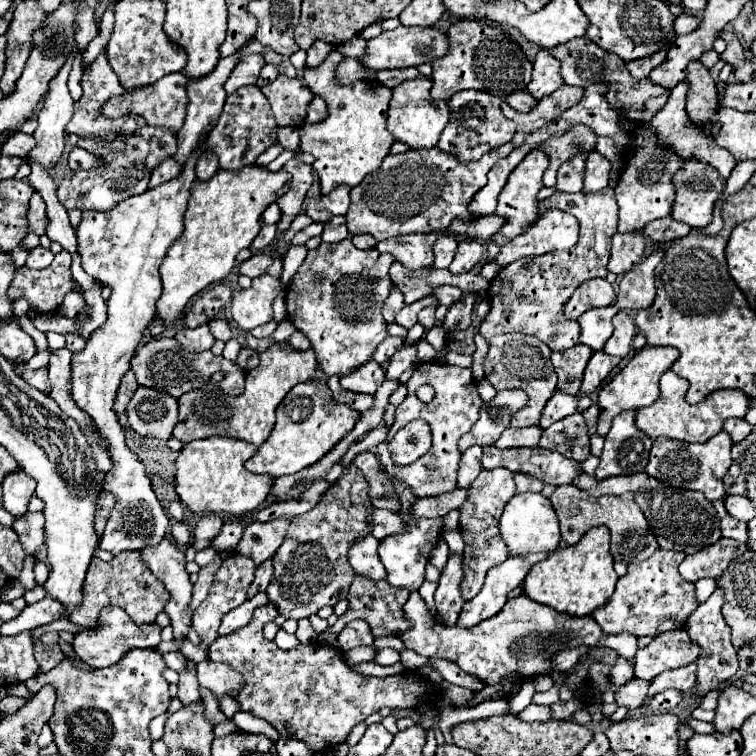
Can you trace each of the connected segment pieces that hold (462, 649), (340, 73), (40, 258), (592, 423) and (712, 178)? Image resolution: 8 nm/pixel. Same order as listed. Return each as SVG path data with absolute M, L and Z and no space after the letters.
M411 592L407 604L403 606L403 612L411 624L411 628L401 632L399 636L405 648L415 650L425 658L435 656L455 662L461 670L477 676L485 684L499 684L501 678L513 676L513 672L521 672L521 676L525 678L549 674L551 658L561 650L577 646L607 646L613 648L621 658L631 662L635 660L637 652L637 636L609 636L601 632L601 628L595 624L591 616L565 616L565 612L557 612L553 608L537 604L527 596L507 600L499 614L495 614L489 620L483 620L473 628L445 626L437 620L431 622L431 612L427 610L427 604L419 596L419 592Z
M345 58L337 68L337 80L343 84L351 84L355 80L365 80L365 78L367 78L367 74L363 72L361 64L353 58Z
M37 246L37 248L29 250L29 256L27 256L25 266L29 266L29 268L45 268L51 262L53 262L53 252L49 248Z
M593 404L589 410L585 410L583 412L583 416L585 416L585 422L587 422L587 426L589 426L589 434L593 436L595 432L597 432L597 420L599 420L599 406L597 404Z
M689 158L683 162L677 176L673 176L673 182L675 182L675 202L671 208L671 218L691 228L707 226L713 220L713 206L721 198L721 192L725 188L725 178L721 178L721 174L713 166Z

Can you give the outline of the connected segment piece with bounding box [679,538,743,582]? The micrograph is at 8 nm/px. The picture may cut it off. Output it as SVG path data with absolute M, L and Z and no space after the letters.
M721 538L709 548L685 556L685 560L679 566L679 572L689 582L697 582L701 578L717 578L721 576L723 570L727 570L729 562L735 558L737 552L741 552L741 548L743 548L741 542Z

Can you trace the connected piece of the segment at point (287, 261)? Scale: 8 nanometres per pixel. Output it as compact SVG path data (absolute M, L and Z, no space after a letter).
M301 244L301 246L293 246L287 254L285 254L285 258L283 258L283 274L281 274L281 282L287 286L289 282L291 282L291 278L295 276L295 272L297 272L297 268L303 264L303 260L305 260L305 256L307 256L307 248Z

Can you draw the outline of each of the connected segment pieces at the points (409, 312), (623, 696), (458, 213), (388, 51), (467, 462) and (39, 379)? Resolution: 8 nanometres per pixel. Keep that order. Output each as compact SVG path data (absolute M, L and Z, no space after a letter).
M425 296L425 298L421 298L421 300L413 302L413 304L405 304L405 306L397 312L395 322L397 322L399 326L403 326L403 328L411 328L411 326L417 322L419 310L423 310L425 306L437 306L437 300L431 298L431 296Z
M629 680L627 684L623 684L617 692L615 692L615 702L619 706L625 706L629 710L635 710L643 704L643 698L647 694L647 688L649 688L649 682L647 680Z
M511 142L501 144L493 148L491 152L487 152L485 158L471 164L461 164L455 156L449 156L447 152L441 152L439 148L407 150L405 154L389 154L373 174L365 176L365 180L351 190L351 206L345 214L349 234L371 234L375 240L387 240L393 236L413 234L413 232L415 234L447 232L449 222L453 222L455 218L465 220L465 222L479 218L479 216L473 216L473 212L469 212L467 204L469 200L473 200L475 192L487 184L487 172L491 170L491 166L497 160L509 156L511 150L513 150Z
M399 26L395 30L383 30L377 38L367 42L367 54L363 58L363 64L367 64L373 70L387 70L387 68L407 68L417 66L423 62L433 62L435 58L441 58L449 50L447 34L437 28L405 28Z
M471 446L463 452L461 462L459 462L459 472L457 472L459 488L469 488L471 482L481 472L481 454L483 454L481 446Z
M39 368L39 370L27 370L21 374L21 378L31 384L33 388L41 390L41 392L49 392L51 386L49 386L49 378L47 378L47 368Z

